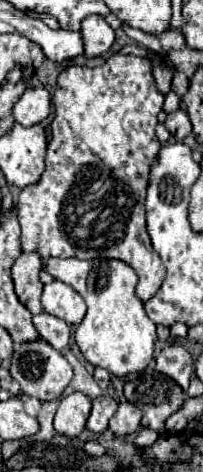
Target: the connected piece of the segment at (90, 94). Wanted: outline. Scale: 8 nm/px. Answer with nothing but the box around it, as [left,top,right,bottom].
[17,53,165,301]

